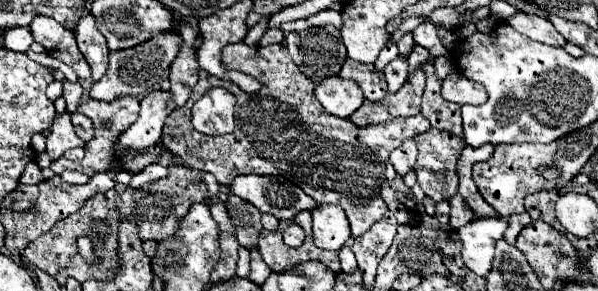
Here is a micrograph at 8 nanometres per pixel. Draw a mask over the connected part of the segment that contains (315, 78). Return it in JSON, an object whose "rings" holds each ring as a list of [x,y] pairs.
{"rings":[[[331,25],[307,29],[305,33],[289,33],[285,47],[301,73],[313,83],[339,75],[343,61],[347,59],[341,31]]]}

